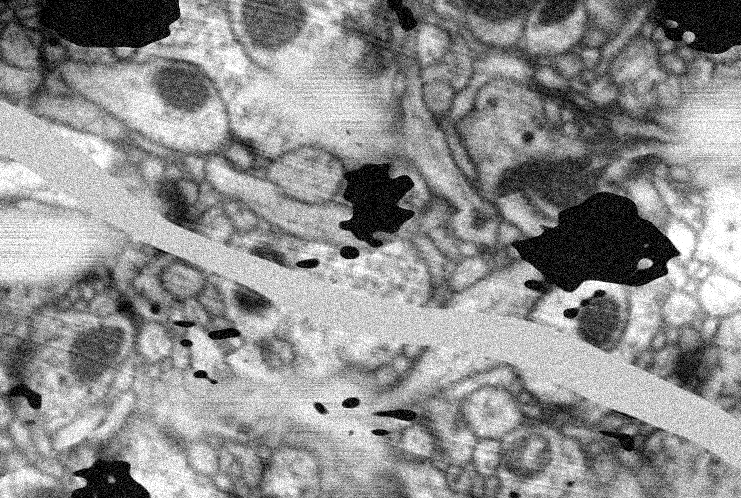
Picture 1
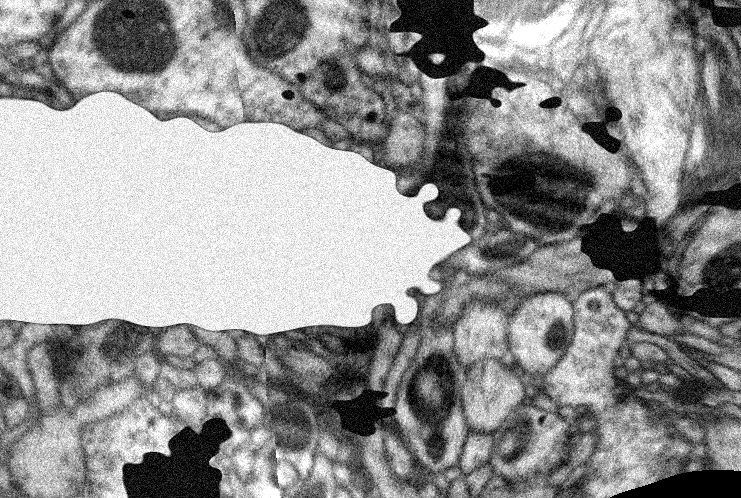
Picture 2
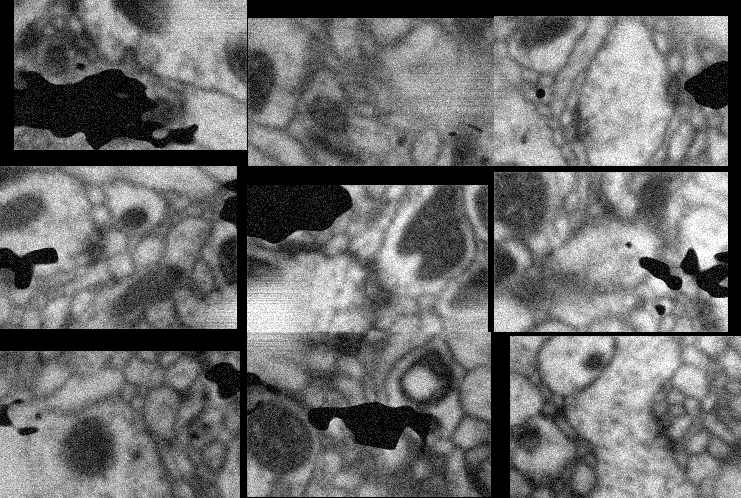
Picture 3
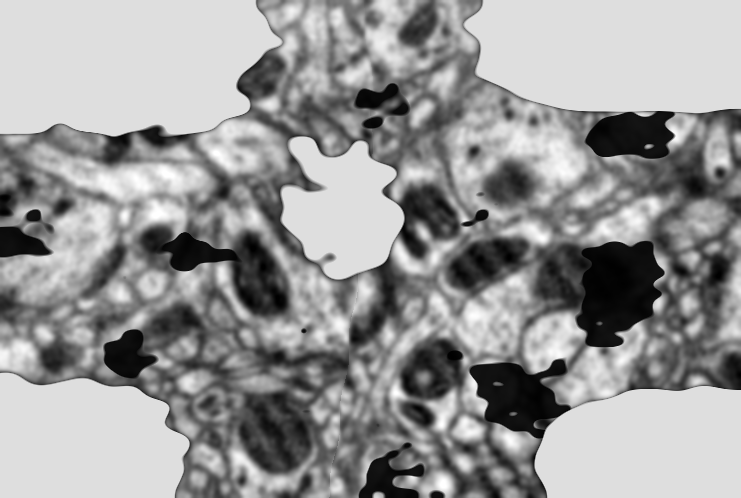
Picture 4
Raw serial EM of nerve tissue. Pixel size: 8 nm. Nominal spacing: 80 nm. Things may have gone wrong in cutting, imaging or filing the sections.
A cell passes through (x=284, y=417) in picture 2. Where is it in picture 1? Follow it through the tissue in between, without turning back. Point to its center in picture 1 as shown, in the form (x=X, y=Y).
(x=293, y=475)

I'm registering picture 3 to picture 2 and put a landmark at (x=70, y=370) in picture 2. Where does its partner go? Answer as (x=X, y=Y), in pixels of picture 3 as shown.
(x=47, y=373)

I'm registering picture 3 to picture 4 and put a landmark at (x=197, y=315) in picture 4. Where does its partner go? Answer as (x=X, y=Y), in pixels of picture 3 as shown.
(x=178, y=277)

